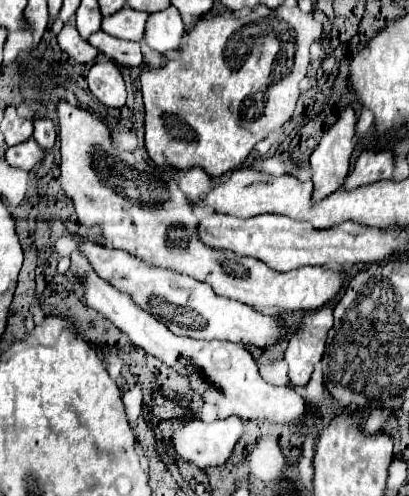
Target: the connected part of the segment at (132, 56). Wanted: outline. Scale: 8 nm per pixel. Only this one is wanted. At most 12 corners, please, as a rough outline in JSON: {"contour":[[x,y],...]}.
{"contour":[[99,30],[89,44],[127,68],[143,62],[139,42]]}

